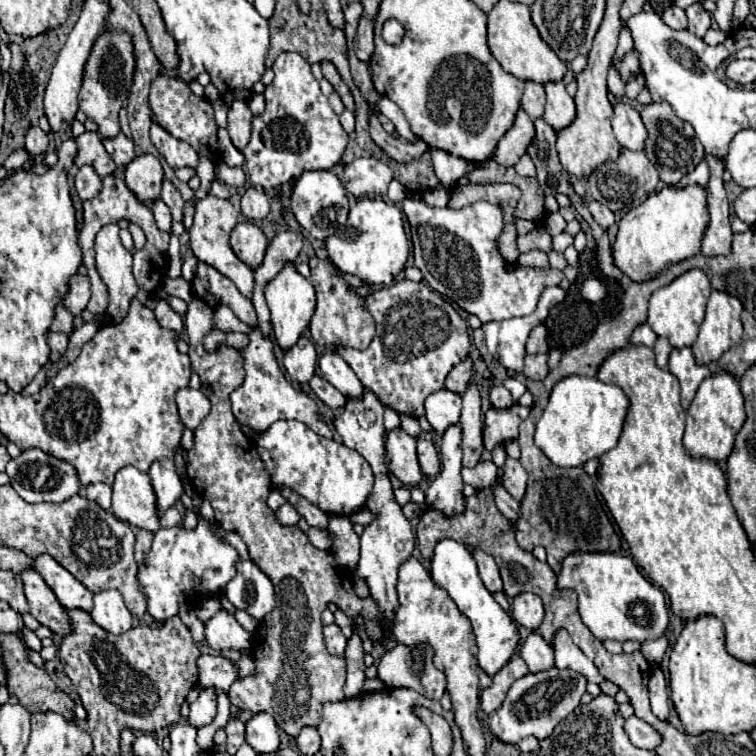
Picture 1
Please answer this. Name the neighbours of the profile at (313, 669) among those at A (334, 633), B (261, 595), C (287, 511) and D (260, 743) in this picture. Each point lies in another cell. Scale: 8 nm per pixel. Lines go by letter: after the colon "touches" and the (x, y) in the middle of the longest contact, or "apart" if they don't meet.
A: touches (326, 647)
B: touches (272, 586)
C: touches (282, 524)
D: touches (272, 717)

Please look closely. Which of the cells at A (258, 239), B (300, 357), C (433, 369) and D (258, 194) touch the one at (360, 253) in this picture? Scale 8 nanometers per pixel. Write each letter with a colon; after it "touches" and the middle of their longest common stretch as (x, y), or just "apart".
A: apart
B: apart
C: touches (385, 285)
D: apart

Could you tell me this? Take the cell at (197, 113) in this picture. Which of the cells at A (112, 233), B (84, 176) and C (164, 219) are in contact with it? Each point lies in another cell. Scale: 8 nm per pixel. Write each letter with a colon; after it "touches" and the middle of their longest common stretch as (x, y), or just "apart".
A: apart
B: apart
C: apart

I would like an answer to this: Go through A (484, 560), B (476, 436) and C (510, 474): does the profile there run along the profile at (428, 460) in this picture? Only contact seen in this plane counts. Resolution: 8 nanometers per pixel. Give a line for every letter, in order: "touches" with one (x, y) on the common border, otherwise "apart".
A: apart
B: apart
C: apart

